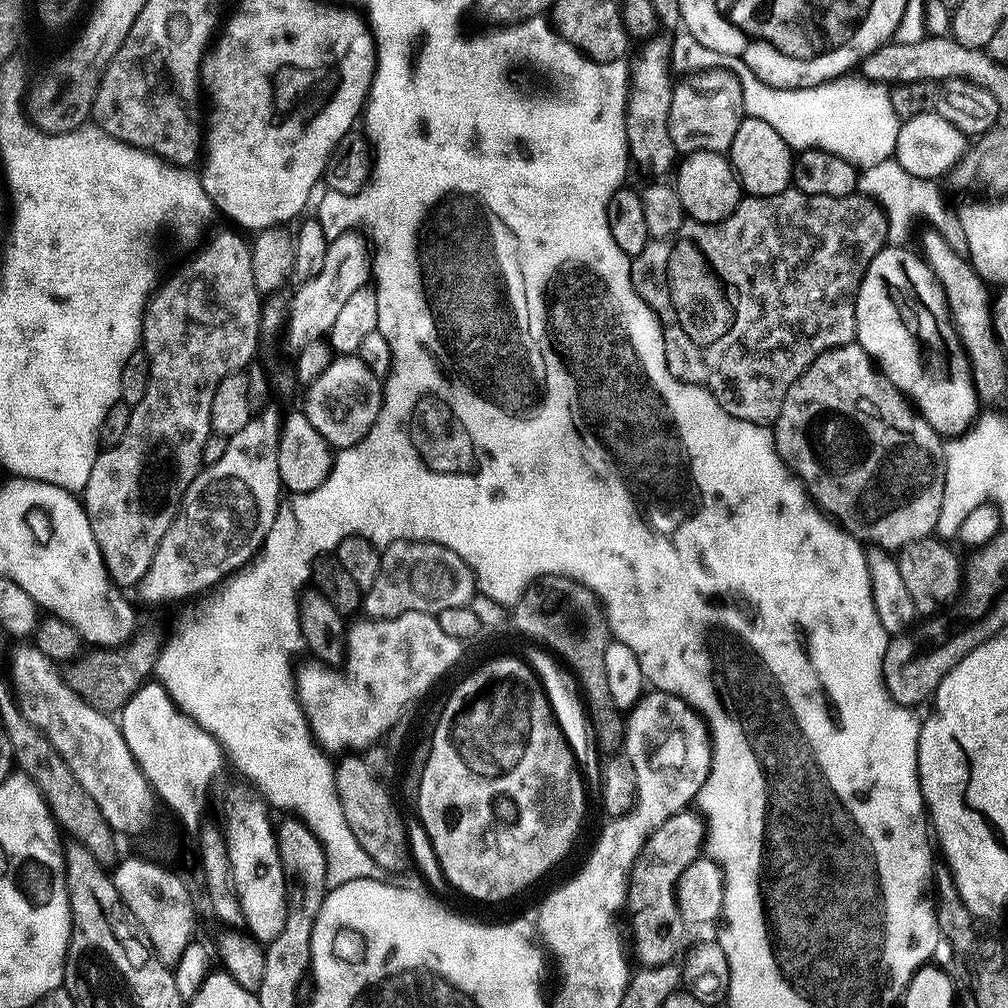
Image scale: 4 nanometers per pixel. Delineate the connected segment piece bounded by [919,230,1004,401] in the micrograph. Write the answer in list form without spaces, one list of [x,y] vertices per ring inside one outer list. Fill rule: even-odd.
[[[933,230],[926,232],[920,240],[919,251],[940,284],[944,300],[948,303],[947,315],[952,316],[952,324],[964,343],[975,394],[981,401],[996,400],[1004,392],[1004,364],[1000,361],[1001,353],[998,351],[998,341],[994,335],[994,324],[990,319],[989,309],[988,312],[984,309],[984,284],[980,281],[979,274],[967,264],[968,260],[956,254],[940,233]]]

